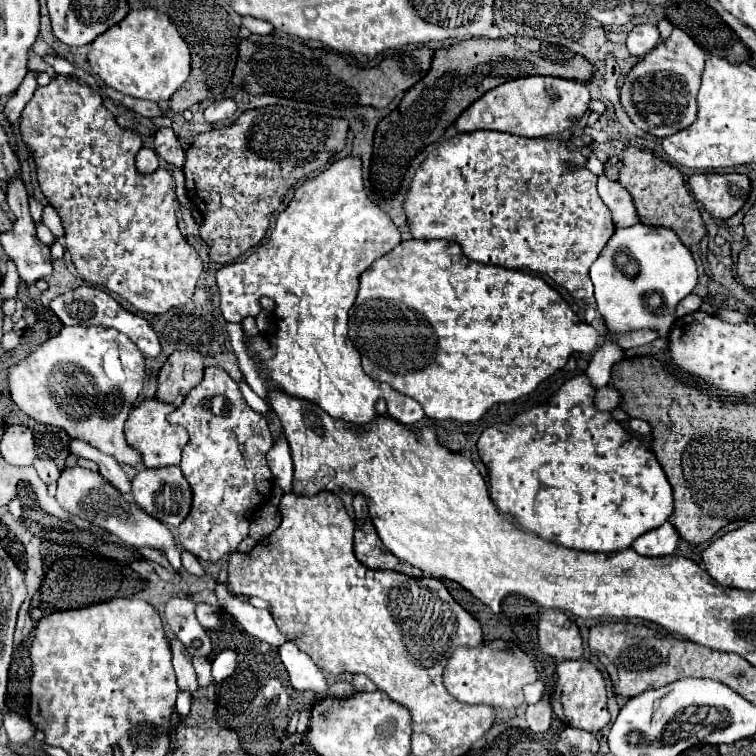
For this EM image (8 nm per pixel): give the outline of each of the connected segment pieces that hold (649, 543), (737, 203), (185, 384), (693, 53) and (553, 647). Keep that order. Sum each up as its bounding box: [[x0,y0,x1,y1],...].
[[632,522,678,558],[688,174,750,218],[156,350,204,406],[620,28,704,138],[538,610,582,660]]

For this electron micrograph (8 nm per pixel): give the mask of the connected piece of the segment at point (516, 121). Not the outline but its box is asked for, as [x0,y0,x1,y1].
[454,76,590,136]

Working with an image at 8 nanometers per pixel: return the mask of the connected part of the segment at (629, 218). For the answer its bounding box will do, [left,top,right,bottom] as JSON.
[598,174,640,228]

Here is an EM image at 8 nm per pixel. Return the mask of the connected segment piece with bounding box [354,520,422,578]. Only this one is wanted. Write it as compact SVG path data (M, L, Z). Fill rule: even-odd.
M368 520L366 524L356 524L356 532L354 532L354 554L356 558L372 568L372 570L394 570L394 572L404 572L408 576L416 576L420 578L422 572L416 570L414 566L408 566L406 562L400 562L392 552L388 552L382 544L382 540L376 534L374 524Z

